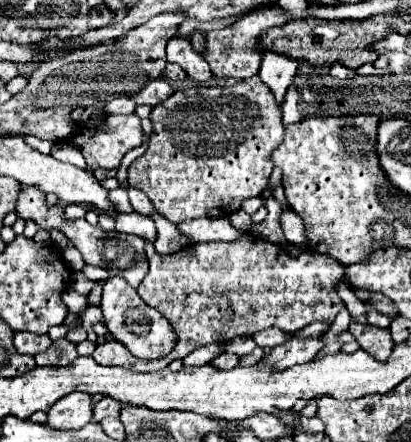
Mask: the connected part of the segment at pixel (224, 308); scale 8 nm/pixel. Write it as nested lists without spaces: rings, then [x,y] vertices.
[[[241,237],[231,243],[225,241],[211,241],[211,243],[195,243],[189,247],[183,247],[177,253],[171,255],[159,255],[153,247],[153,243],[147,241],[147,257],[151,263],[151,269],[143,283],[137,287],[143,301],[147,301],[151,307],[155,307],[159,313],[165,313],[167,319],[171,319],[173,329],[179,335],[177,345],[173,351],[157,361],[143,361],[133,355],[129,355],[127,347],[123,347],[119,341],[103,341],[97,345],[93,359],[99,365],[119,365],[131,371],[159,371],[165,369],[171,361],[183,359],[197,347],[209,345],[209,343],[227,343],[233,337],[251,337],[267,327],[277,327],[287,333],[297,333],[305,325],[313,321],[333,321],[335,315],[345,307],[343,301],[337,295],[337,285],[343,281],[343,267],[329,259],[327,255],[311,255],[301,253],[299,257],[291,257],[285,247],[269,243],[261,237]]]

